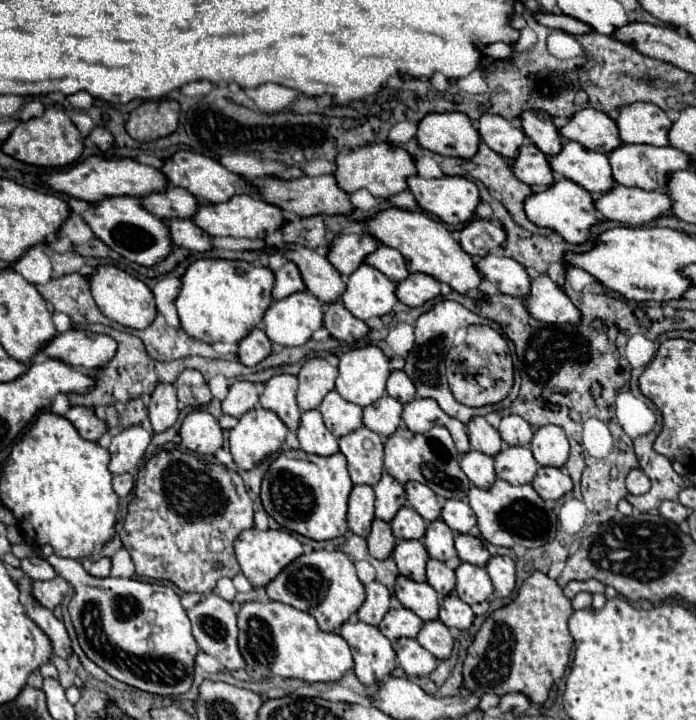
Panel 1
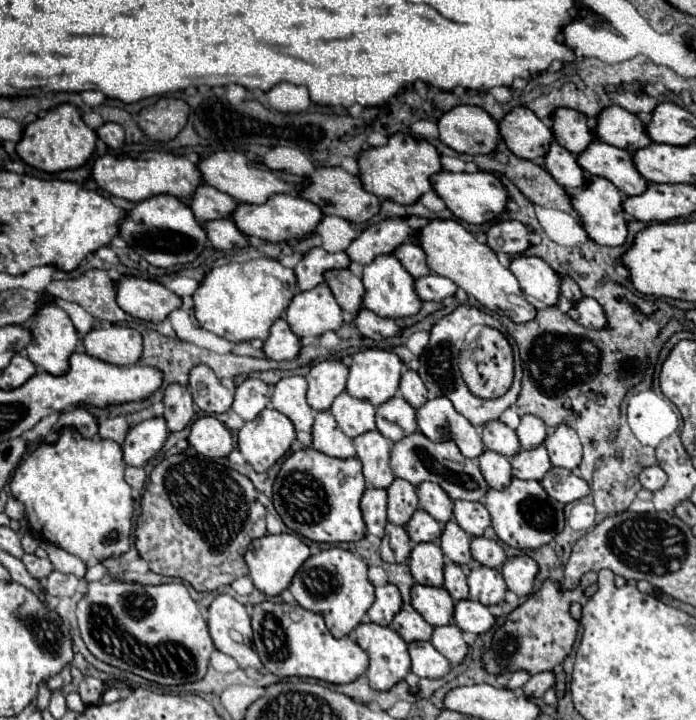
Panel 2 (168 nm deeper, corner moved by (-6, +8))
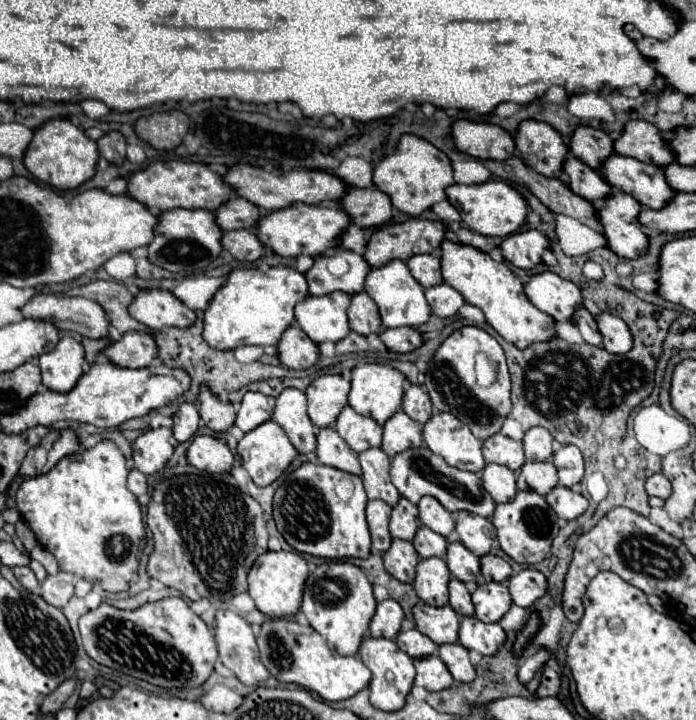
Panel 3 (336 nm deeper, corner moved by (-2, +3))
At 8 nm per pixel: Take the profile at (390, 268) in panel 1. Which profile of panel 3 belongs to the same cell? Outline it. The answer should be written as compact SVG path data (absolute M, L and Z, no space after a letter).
M412 255L406 261L412 277L422 285L422 287L432 287L442 283L440 275L440 259L434 255Z

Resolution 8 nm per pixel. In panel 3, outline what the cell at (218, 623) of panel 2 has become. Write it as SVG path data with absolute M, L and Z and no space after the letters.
M220 609L216 611L214 637L220 653L220 661L234 671L244 685L258 685L268 679L270 673L258 657L258 647L250 623L234 613Z

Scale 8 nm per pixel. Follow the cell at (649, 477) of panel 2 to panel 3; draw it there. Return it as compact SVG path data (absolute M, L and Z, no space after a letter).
M654 473L646 479L646 493L666 499L670 495L670 481L662 473Z

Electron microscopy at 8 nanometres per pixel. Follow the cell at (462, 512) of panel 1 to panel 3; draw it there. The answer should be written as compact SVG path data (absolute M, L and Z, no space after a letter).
M458 511L454 517L456 517L456 531L460 535L460 541L478 557L490 553L496 541L496 529L490 523L490 519L470 511Z

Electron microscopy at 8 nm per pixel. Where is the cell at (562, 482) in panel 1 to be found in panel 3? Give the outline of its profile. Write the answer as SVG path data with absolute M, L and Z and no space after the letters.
M556 485L546 495L546 503L556 511L558 517L562 517L566 521L576 519L588 507L588 499L582 493L576 493L572 489L568 489L568 487L562 487L562 485Z

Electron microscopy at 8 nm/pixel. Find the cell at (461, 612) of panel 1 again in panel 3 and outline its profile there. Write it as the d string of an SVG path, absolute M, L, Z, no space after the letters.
M470 615L462 617L458 637L466 649L474 649L480 655L494 655L498 645L504 643L506 633L498 623L484 623L478 621L478 617Z

